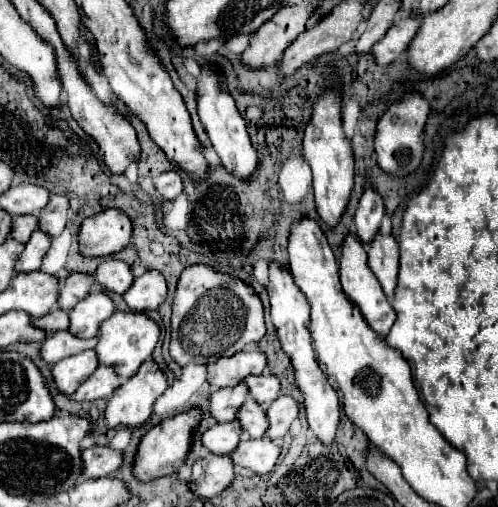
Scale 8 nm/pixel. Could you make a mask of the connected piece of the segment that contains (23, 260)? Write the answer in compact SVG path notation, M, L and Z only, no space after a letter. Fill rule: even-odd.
M36 230L30 238L30 242L26 242L26 248L20 256L20 260L16 262L16 272L30 272L30 270L40 270L42 260L48 252L52 244L50 234L42 234L42 230Z

